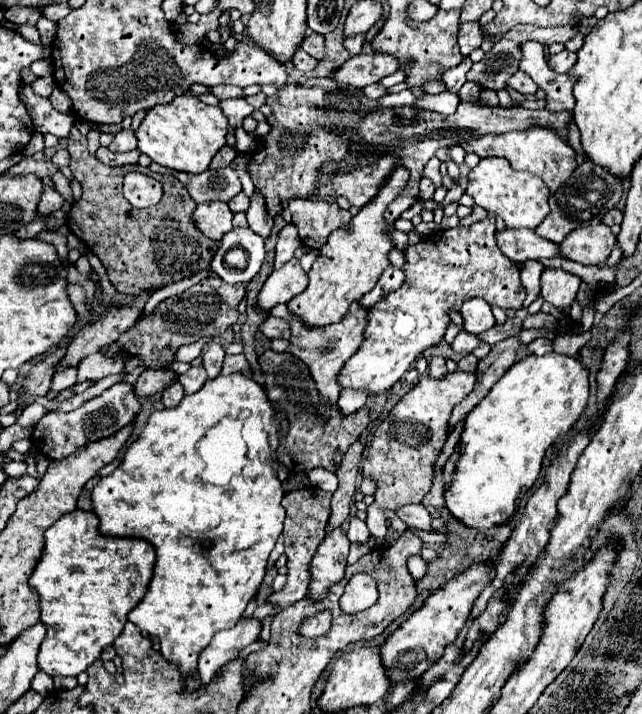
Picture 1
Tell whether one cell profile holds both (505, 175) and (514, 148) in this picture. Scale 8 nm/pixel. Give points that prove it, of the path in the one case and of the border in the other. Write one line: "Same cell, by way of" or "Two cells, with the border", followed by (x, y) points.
Two cells, with the border (481, 159), (495, 156), (504, 157), (512, 166), (512, 169), (527, 171), (541, 177), (551, 192)

